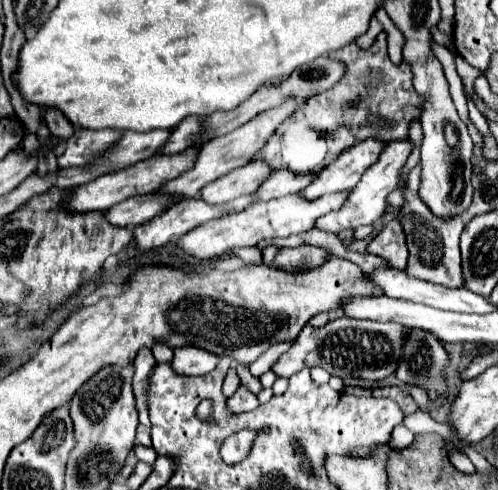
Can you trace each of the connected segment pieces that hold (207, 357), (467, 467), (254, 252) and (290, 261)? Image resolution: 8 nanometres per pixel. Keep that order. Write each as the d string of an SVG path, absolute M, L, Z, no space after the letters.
M175 348L175 358L171 362L171 368L181 376L201 376L211 372L217 366L219 358L211 352L205 352L201 348Z
M453 452L453 454L451 454L451 460L453 460L453 466L455 466L459 472L465 472L465 474L473 474L473 472L475 472L473 462L471 462L465 454Z
M239 248L233 250L235 256L239 256L245 264L261 264L263 262L263 254L259 248Z
M303 244L299 248L281 248L279 254L275 256L275 266L283 268L287 272L297 272L297 270L311 270L321 266L327 260L327 252L323 248Z

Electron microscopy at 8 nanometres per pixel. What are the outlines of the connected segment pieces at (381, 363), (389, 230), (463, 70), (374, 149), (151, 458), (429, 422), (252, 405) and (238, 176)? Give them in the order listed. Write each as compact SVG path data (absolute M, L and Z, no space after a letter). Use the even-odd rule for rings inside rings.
M335 318L321 328L313 328L307 324L297 340L293 340L291 348L279 358L273 366L273 372L279 378L291 378L301 368L325 368L331 376L361 378L367 382L379 382L391 374L395 374L401 348L405 344L405 336L409 336L411 328L401 326L397 322L371 322L371 320L353 320L353 318Z
M391 220L379 236L373 238L373 242L367 248L369 254L381 256L385 262L389 262L393 268L405 268L409 250L405 244L405 232L401 228L399 220Z
M458 55L456 59L457 72L462 79L465 90L473 98L475 96L473 84L475 79L480 76L480 71L469 65L465 60L462 60L463 57Z
M369 138L369 140L363 140L355 146L351 146L333 164L323 168L317 174L317 178L313 180L313 184L303 188L303 192L299 192L299 196L303 200L317 200L325 194L353 190L357 186L357 182L361 180L363 172L373 162L377 162L383 148L385 148L385 144L375 138Z
M137 444L135 448L135 456L137 456L137 460L141 460L141 462L147 462L147 464L153 464L155 460L157 460L157 454L153 452L153 448L145 448L145 446L141 446L141 444Z
M417 410L409 416L403 418L403 424L413 432L413 434L421 434L421 432L437 432L444 440L453 440L453 432L450 428L447 428L445 424L439 424L435 422L427 412L423 410Z
M239 386L239 390L229 398L231 410L255 410L259 406L259 400L255 394L251 394L245 386Z
M249 162L233 172L229 172L227 176L207 184L201 190L201 198L209 204L225 204L237 196L243 194L253 194L259 186L261 180L265 180L269 176L271 168L263 162Z

